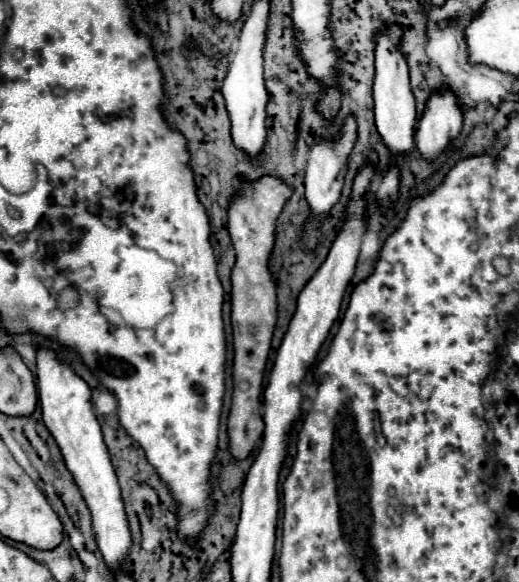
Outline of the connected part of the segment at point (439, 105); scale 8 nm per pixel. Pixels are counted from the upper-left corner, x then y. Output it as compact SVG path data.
M435 93L417 125L415 149L425 161L437 159L459 137L463 115L453 93Z

